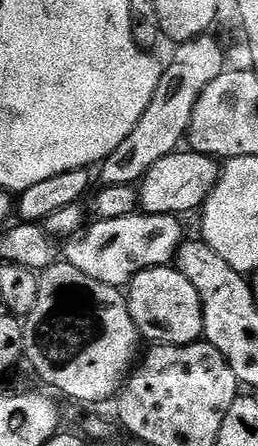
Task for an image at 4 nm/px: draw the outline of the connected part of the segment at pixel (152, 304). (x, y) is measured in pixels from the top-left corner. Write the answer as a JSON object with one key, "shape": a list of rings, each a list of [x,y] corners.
{"shape":[[[172,265],[156,266],[139,272],[127,287],[129,311],[137,325],[138,335],[149,344],[186,346],[204,335],[203,308],[195,284]]]}

